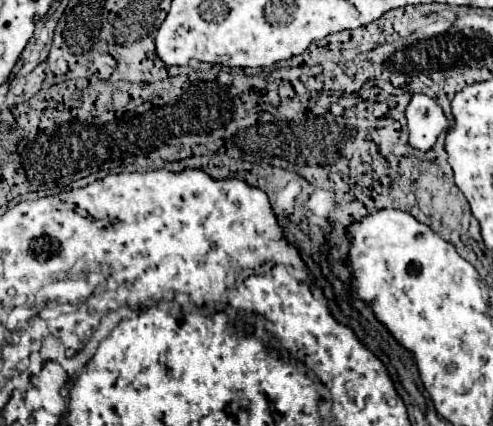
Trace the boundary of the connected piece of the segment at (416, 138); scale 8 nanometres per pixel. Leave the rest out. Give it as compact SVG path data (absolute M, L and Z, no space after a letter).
M414 94L408 108L408 142L412 148L428 152L434 148L440 132L450 128L448 118L444 116L442 108L424 94Z

